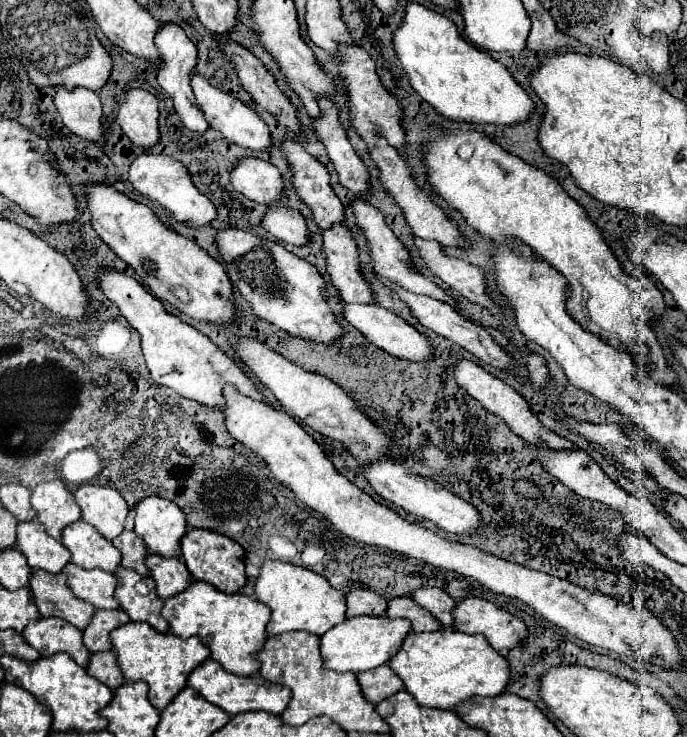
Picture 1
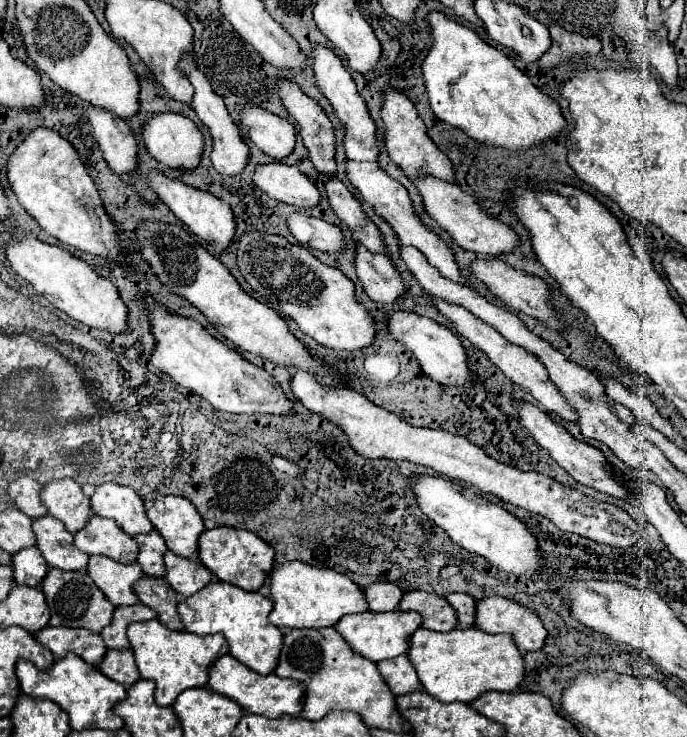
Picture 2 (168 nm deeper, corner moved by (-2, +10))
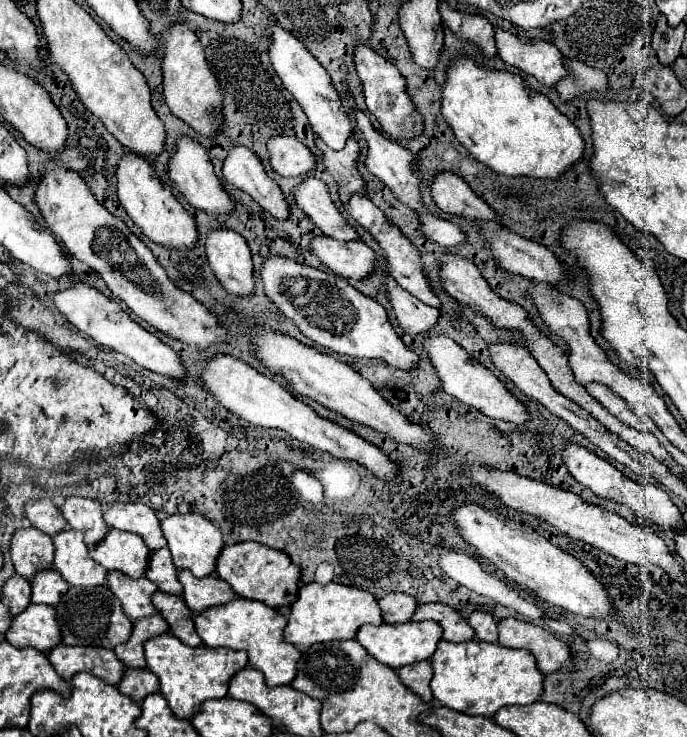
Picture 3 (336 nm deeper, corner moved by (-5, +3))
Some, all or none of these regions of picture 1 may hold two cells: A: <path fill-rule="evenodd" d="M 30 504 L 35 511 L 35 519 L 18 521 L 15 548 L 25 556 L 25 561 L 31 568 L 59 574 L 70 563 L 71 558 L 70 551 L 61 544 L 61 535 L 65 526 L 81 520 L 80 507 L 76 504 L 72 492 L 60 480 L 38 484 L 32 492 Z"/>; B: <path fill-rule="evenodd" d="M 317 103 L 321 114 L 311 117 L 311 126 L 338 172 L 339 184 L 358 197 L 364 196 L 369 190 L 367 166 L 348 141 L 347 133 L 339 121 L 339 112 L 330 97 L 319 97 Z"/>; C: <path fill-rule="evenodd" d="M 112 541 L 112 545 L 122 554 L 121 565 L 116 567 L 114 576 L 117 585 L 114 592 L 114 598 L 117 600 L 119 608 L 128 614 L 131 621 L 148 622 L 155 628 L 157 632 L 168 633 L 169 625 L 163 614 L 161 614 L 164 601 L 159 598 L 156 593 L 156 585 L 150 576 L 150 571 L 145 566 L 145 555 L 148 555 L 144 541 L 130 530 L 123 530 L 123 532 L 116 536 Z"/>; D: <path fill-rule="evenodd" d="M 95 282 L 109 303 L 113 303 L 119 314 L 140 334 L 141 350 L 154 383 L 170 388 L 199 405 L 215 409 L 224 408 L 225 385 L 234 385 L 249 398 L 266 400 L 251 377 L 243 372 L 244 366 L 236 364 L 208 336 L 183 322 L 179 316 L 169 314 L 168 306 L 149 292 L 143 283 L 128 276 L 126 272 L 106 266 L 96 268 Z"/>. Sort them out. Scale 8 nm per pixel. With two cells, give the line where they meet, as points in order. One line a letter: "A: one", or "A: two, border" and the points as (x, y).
A: two, border (35, 519), (44, 526), (45, 530), (52, 537), (60, 541)
B: one
C: two, border (121, 566), (134, 569), (142, 575), (149, 575)
D: one

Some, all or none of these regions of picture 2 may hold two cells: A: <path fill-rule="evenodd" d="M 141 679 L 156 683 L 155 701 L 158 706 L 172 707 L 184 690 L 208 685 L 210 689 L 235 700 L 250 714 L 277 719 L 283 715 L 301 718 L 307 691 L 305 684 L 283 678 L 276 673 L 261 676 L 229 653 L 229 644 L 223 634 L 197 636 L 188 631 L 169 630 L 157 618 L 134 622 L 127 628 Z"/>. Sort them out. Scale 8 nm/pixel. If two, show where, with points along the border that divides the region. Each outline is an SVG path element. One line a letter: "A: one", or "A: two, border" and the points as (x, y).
A: two, border (229, 653), (222, 655), (211, 666), (207, 684)

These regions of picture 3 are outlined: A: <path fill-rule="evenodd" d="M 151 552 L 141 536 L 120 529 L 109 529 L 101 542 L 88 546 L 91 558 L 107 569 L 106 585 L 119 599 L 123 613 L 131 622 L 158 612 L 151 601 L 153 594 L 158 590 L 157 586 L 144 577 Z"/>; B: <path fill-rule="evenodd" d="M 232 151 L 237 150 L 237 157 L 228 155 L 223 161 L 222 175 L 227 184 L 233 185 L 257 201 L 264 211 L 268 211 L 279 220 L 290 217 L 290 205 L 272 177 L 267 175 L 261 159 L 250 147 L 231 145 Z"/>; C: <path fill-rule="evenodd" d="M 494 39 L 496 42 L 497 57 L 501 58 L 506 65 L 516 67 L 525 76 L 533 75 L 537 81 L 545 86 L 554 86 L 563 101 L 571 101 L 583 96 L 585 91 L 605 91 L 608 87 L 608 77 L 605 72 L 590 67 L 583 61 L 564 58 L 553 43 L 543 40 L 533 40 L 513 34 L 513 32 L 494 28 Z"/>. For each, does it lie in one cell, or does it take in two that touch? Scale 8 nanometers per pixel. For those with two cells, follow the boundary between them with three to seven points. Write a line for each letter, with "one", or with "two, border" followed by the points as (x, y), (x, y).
A: two, border (107, 572), (114, 569), (120, 570), (132, 578), (143, 576)
B: one
C: two, border (563, 57), (561, 62), (565, 74), (553, 85)

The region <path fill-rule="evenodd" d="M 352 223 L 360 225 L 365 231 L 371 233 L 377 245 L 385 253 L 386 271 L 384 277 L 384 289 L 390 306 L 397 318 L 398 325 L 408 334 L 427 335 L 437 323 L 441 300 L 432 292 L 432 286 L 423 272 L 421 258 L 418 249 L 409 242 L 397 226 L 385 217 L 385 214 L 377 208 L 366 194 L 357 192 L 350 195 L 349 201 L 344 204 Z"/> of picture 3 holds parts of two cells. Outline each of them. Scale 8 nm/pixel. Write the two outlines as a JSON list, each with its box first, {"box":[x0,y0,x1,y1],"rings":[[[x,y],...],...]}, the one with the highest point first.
[{"box":[344,192,441,308],"rings":[[[357,192],[350,195],[349,201],[344,204],[344,209],[347,211],[352,223],[360,225],[365,231],[371,233],[373,239],[377,241],[377,245],[381,247],[385,253],[386,271],[389,276],[399,283],[405,291],[410,295],[422,301],[431,307],[440,308],[441,300],[432,292],[432,286],[426,275],[423,272],[421,258],[418,254],[418,249],[409,242],[409,240],[401,233],[397,226],[385,217],[385,214],[377,208],[366,194],[359,194]]]},{"box":[384,275,439,335],"rings":[[[385,275],[384,289],[398,325],[408,334],[427,335],[437,323],[439,308],[431,307],[405,291],[393,276]]]}]

